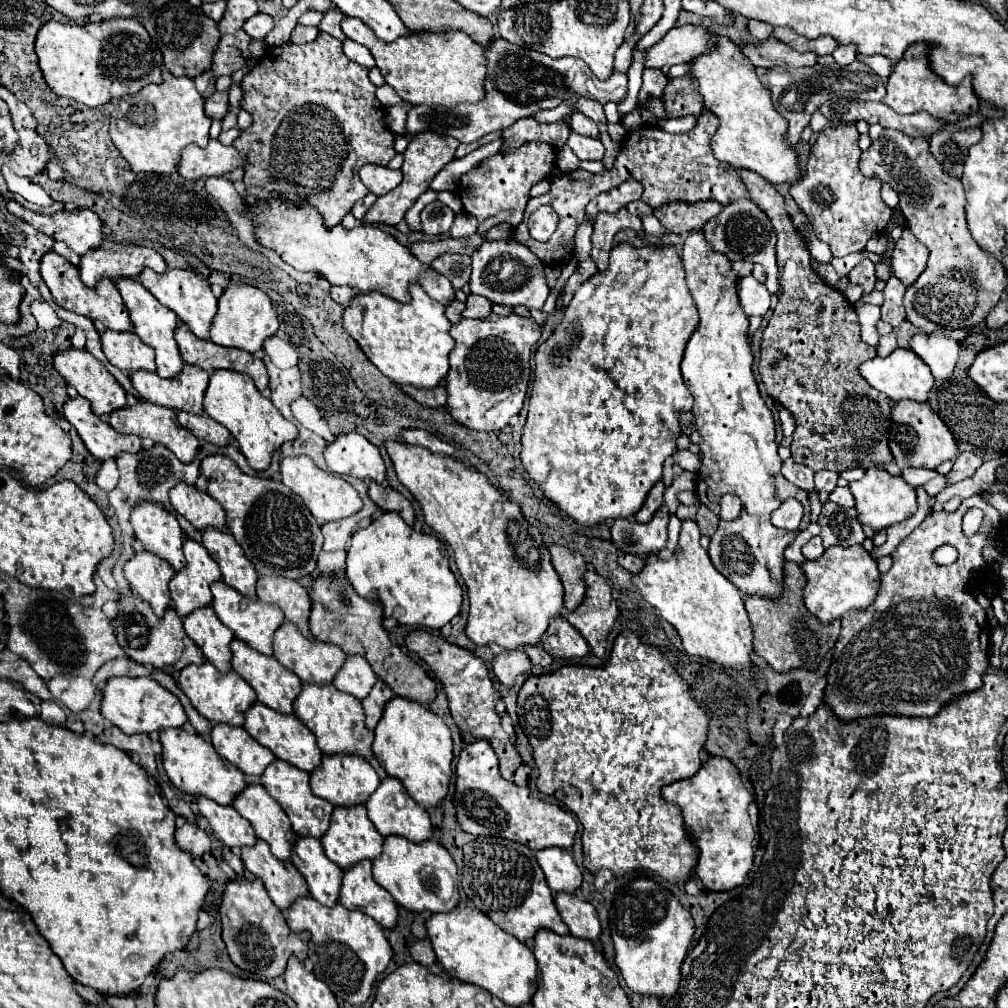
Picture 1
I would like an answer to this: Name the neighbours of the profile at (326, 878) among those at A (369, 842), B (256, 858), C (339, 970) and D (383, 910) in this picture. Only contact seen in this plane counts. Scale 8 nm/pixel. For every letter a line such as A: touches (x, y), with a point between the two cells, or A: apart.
A: touches (328, 857)
B: touches (301, 874)
C: touches (322, 903)
D: touches (340, 885)

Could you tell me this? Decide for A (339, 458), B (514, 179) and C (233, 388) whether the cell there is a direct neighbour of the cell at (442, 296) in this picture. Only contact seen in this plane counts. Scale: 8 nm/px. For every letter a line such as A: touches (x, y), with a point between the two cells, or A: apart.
A: apart
B: apart
C: apart

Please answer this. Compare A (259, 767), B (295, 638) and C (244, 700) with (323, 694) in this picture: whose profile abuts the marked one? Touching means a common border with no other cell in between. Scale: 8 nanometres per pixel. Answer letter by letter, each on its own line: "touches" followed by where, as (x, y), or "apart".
A: apart
B: touches (316, 684)
C: apart

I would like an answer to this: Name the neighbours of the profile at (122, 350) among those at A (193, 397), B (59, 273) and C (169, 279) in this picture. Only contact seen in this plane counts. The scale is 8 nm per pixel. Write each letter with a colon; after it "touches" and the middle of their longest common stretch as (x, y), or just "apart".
A: touches (144, 369)
B: touches (118, 330)
C: apart

